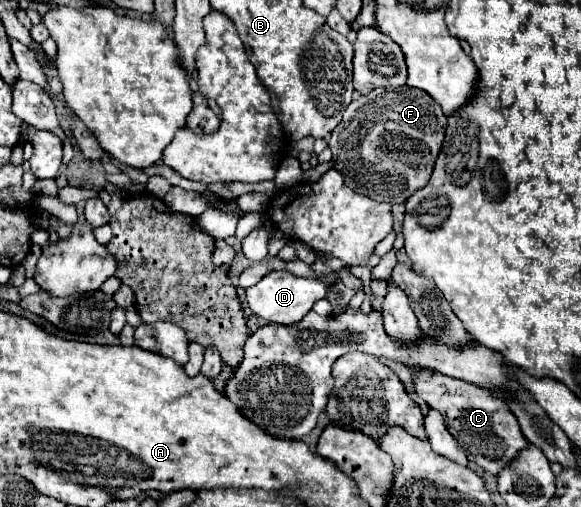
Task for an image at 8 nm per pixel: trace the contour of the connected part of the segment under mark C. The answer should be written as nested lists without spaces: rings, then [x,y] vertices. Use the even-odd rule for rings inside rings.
[[[419,372],[415,374],[415,390],[429,404],[429,408],[435,408],[443,414],[449,432],[465,450],[467,458],[489,474],[499,474],[513,458],[517,458],[521,450],[525,450],[525,446],[529,446],[519,430],[517,418],[509,412],[507,404],[485,388],[437,372]]]

